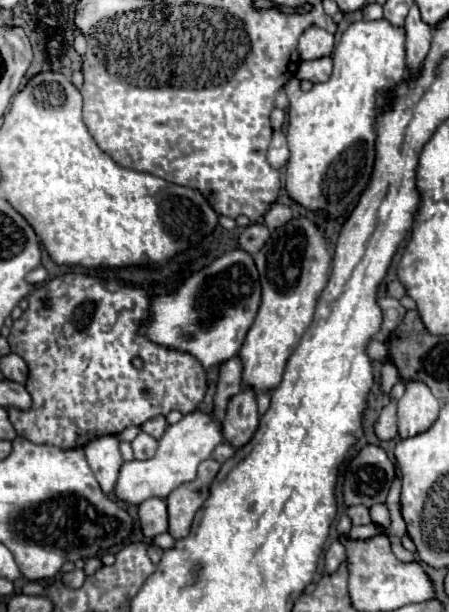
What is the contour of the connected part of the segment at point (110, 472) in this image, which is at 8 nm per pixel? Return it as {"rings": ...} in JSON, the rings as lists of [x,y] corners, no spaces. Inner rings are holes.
{"rings":[[[102,436],[102,438],[94,438],[92,442],[88,442],[84,446],[86,450],[86,458],[88,464],[98,480],[98,484],[102,486],[102,490],[106,494],[112,494],[114,484],[118,480],[118,472],[122,466],[122,456],[118,450],[118,438],[116,436]]]}

